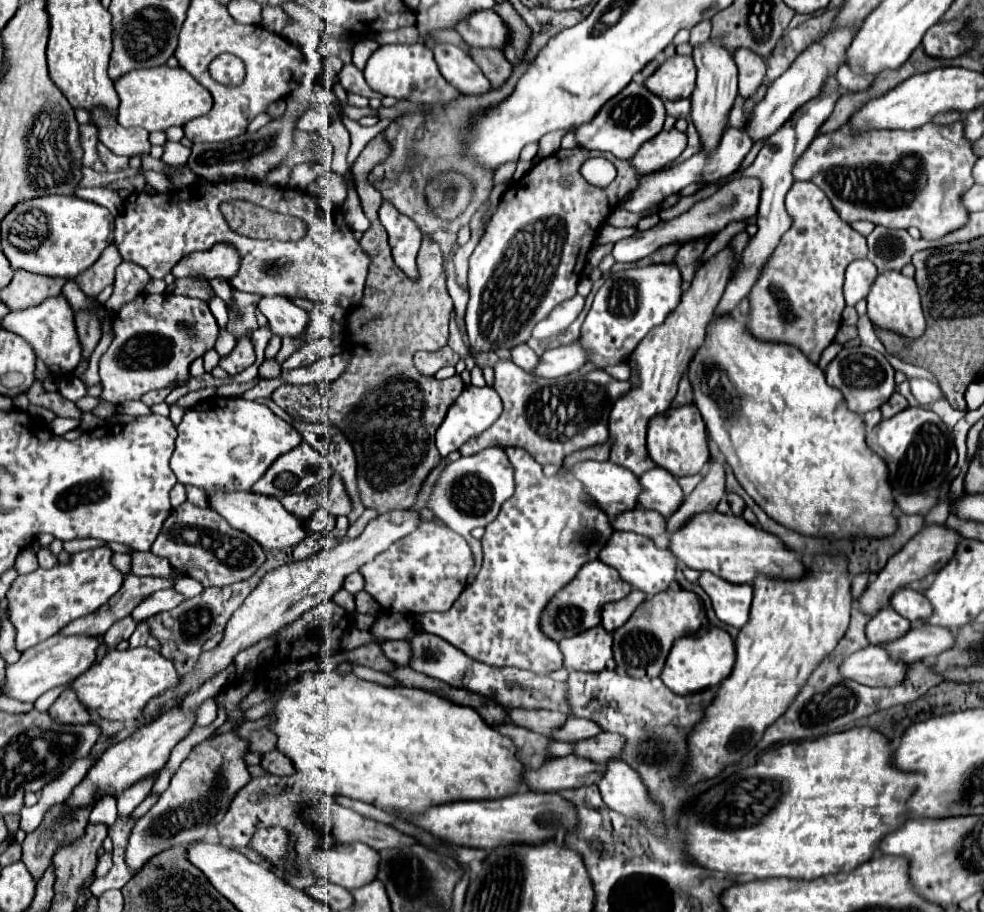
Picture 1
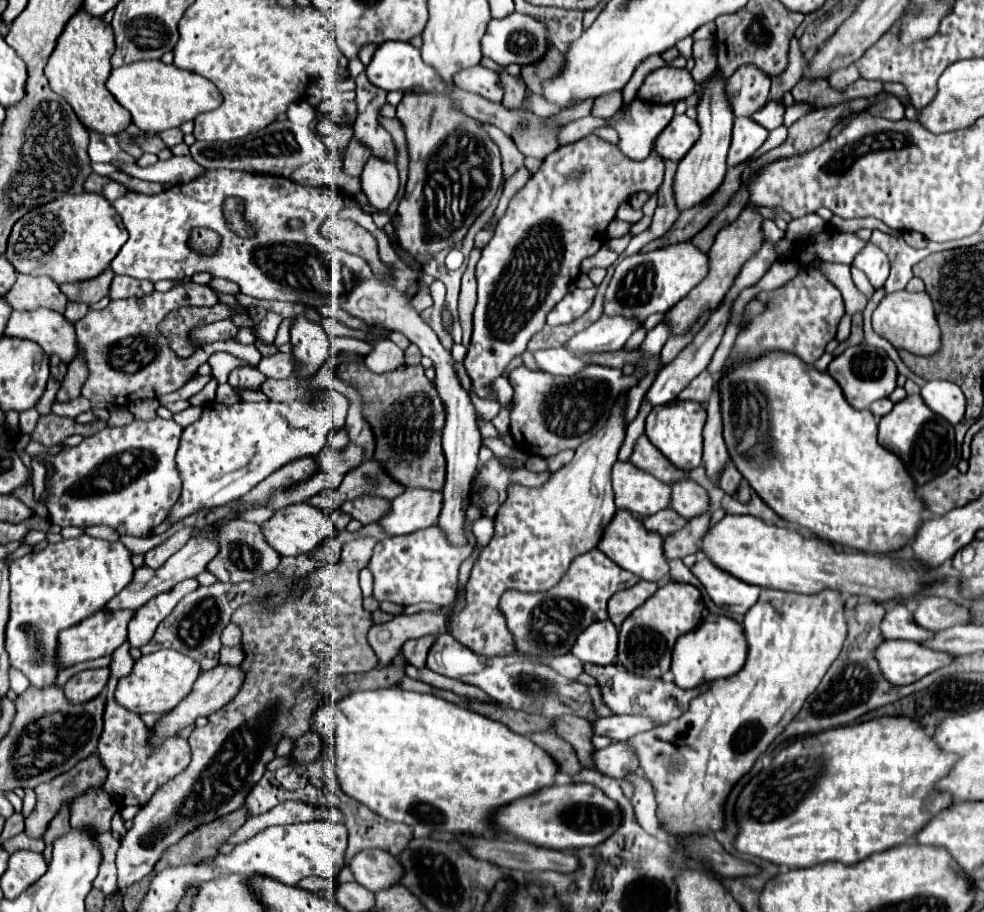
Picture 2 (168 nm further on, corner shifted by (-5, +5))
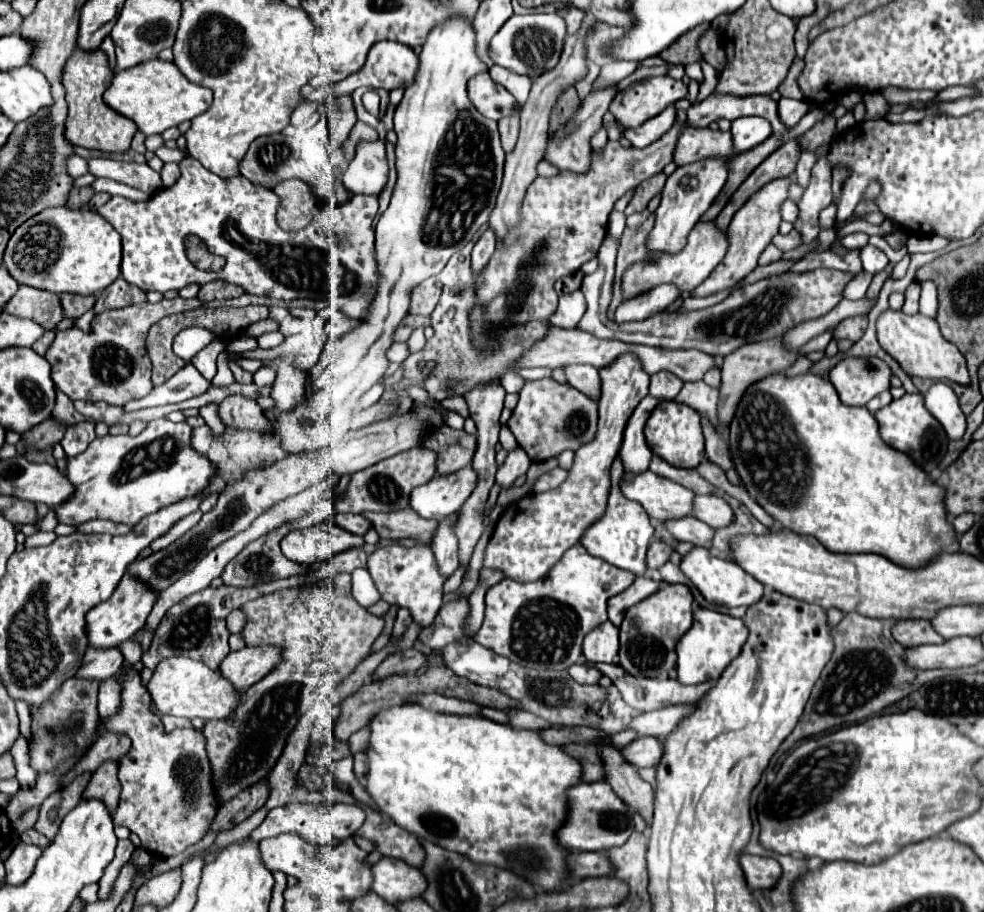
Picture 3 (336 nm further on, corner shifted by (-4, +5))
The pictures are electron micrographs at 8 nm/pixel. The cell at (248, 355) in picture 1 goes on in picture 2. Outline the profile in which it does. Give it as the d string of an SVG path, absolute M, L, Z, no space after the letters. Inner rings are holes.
M243 366L243 368L237 368L229 374L229 386L231 388L245 388L245 390L255 390L259 392L261 390L261 384L265 382L265 376L257 370L257 368L251 368L251 366Z

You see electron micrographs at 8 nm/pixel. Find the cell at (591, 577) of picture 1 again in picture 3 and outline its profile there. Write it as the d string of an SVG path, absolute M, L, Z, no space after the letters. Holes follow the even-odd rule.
M576 544L570 550L566 550L562 560L548 572L546 578L538 582L522 584L522 582L514 582L506 578L494 584L486 592L486 618L482 628L474 634L474 640L522 666L530 666L538 670L566 670L570 664L580 660L584 636L592 628L608 620L608 614L606 614L608 598L626 590L634 582L634 578L636 578L634 574L620 570L600 558L590 556L582 544Z

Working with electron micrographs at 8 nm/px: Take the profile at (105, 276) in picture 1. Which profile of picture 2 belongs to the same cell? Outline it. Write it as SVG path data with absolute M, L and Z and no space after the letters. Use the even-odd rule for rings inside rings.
M103 272L99 280L89 280L87 284L63 284L59 286L61 292L67 296L69 302L83 302L83 304L95 304L109 292L109 284L113 280L113 272Z

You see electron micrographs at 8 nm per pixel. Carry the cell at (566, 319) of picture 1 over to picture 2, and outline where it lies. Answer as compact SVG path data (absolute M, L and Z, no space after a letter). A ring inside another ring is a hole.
M595 288L591 290L573 290L569 292L549 314L547 314L547 324L549 326L559 326L559 324L569 324L573 320L577 320L579 316L583 316L589 306L593 304L595 298Z

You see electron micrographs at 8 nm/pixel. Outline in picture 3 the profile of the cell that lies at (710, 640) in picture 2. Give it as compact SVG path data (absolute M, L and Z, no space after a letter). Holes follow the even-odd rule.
M696 608L692 628L680 638L676 646L678 682L688 686L688 684L702 684L706 680L718 680L722 670L730 664L730 660L740 654L746 638L748 628L740 618L730 618L726 614L708 608Z

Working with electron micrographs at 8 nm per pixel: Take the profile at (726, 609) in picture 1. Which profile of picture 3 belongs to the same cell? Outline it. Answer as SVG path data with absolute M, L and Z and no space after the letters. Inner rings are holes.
M696 546L692 548L690 554L684 556L680 570L692 580L692 584L702 592L702 596L710 602L710 604L720 604L720 606L750 606L757 603L763 596L764 586L754 580L750 574L742 572L742 568L736 562L712 556L706 548Z

